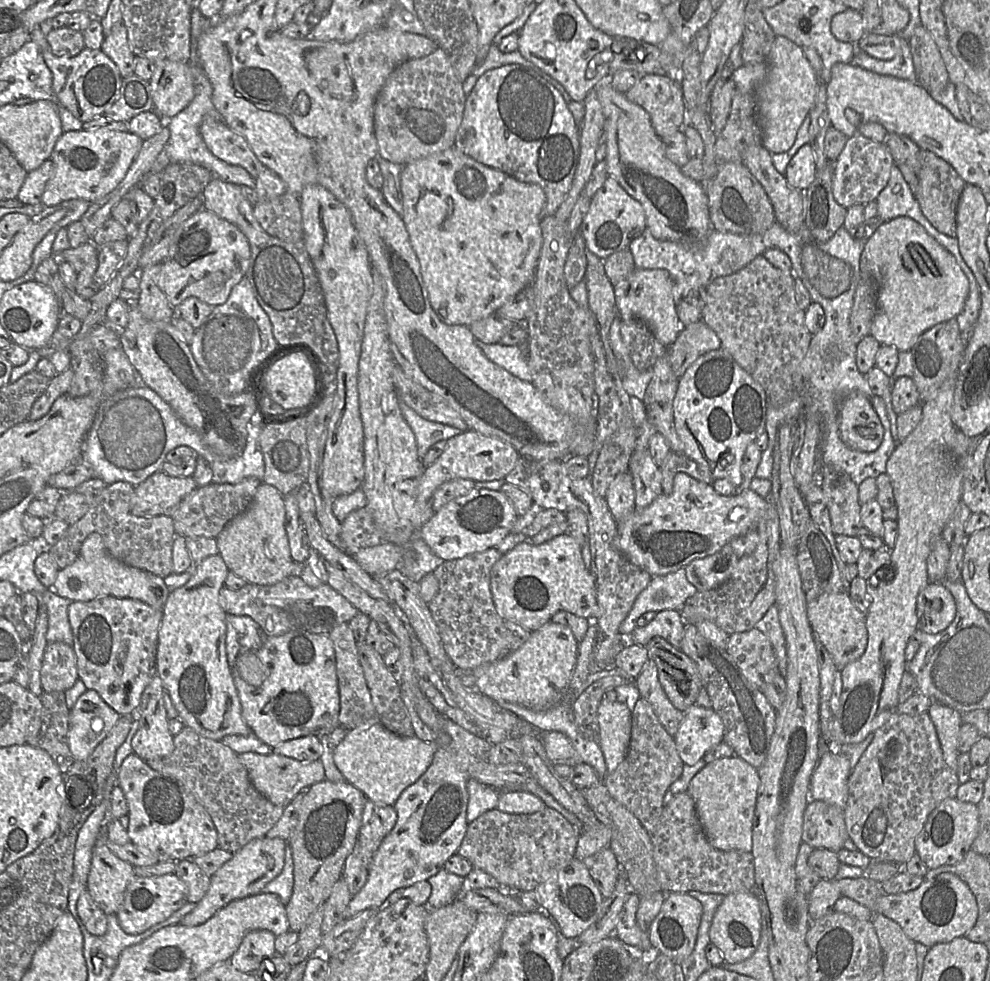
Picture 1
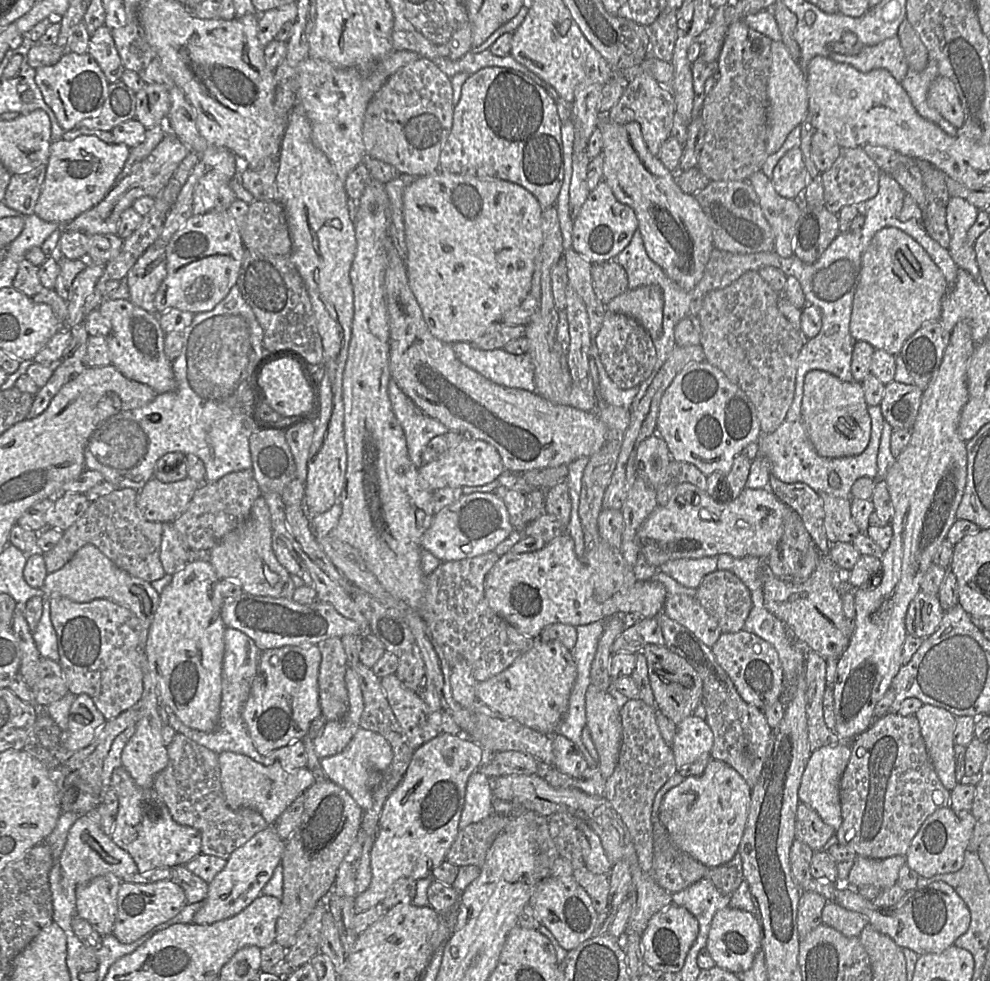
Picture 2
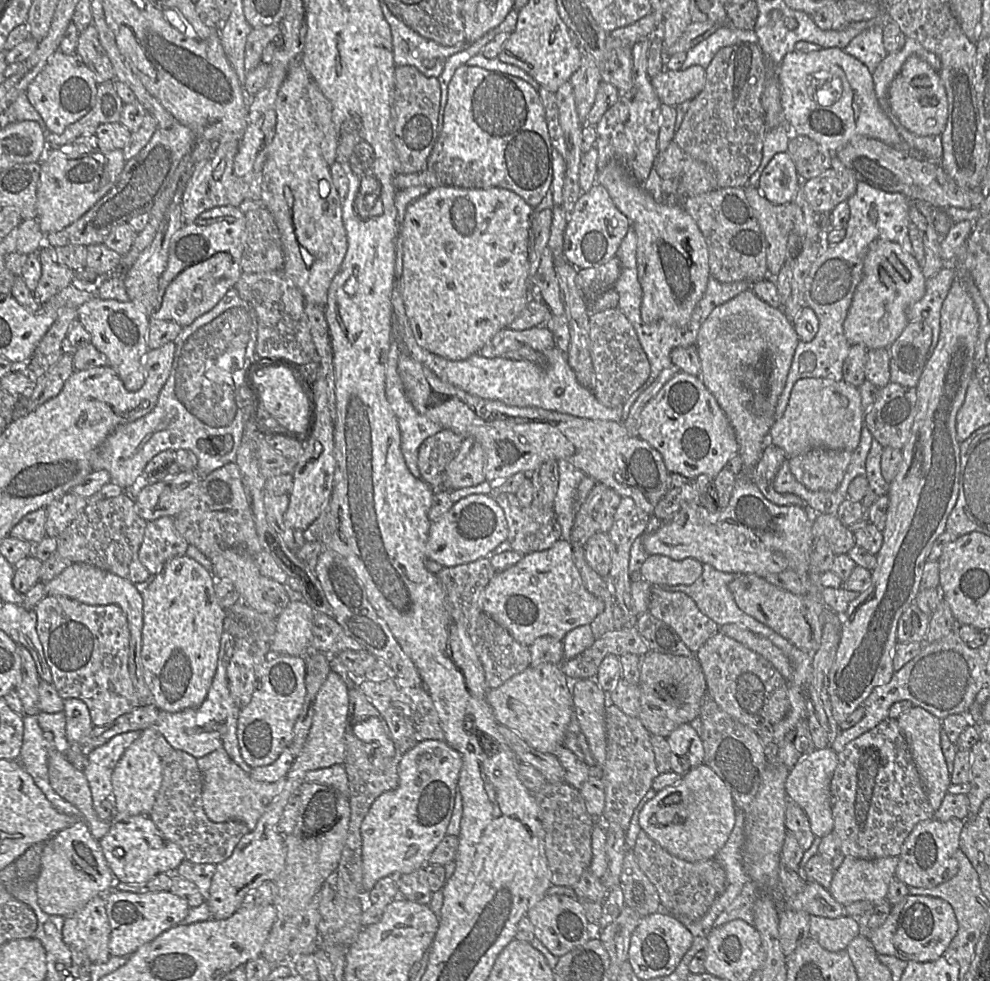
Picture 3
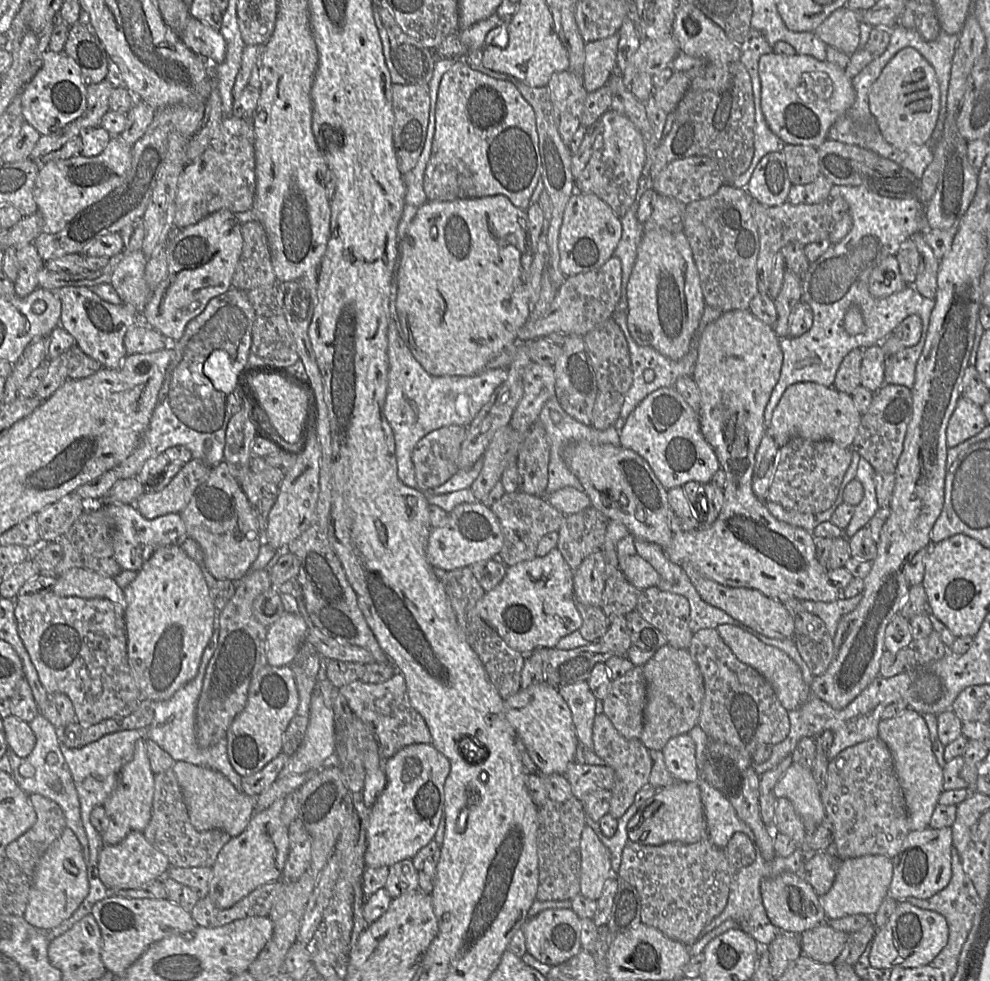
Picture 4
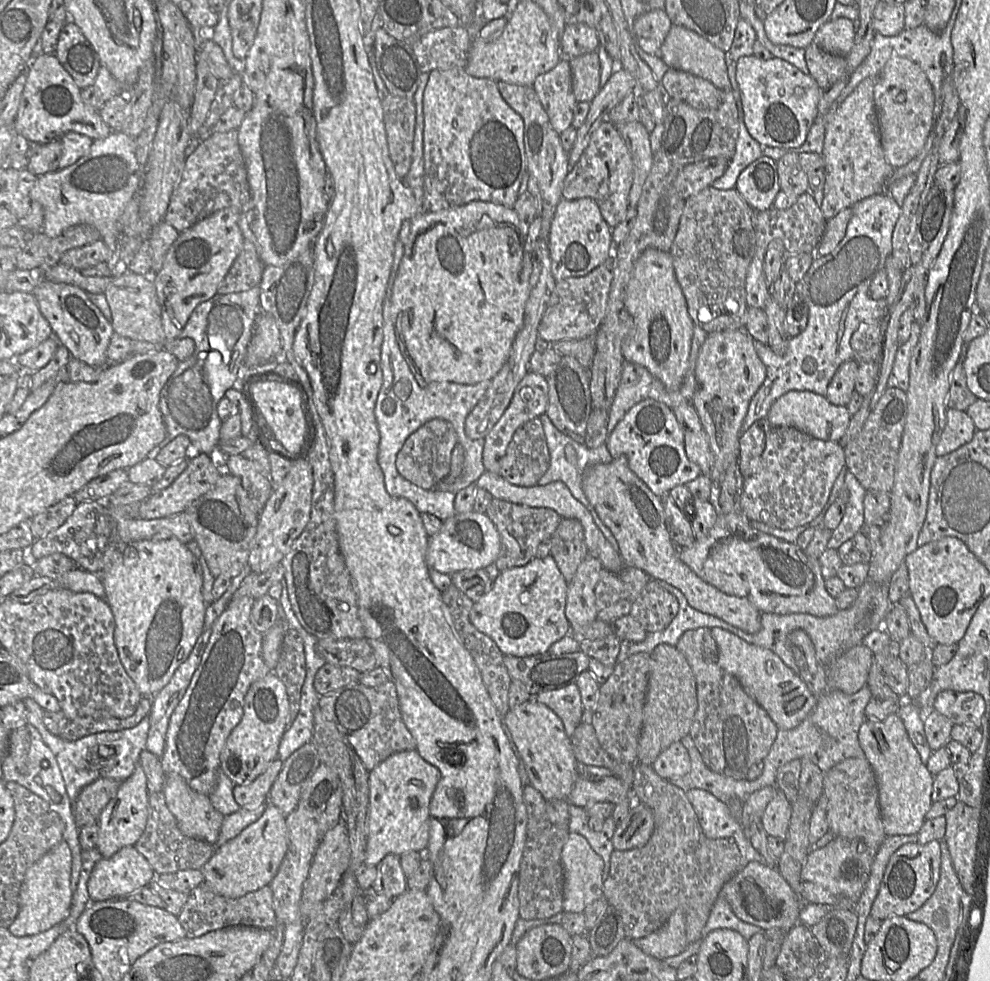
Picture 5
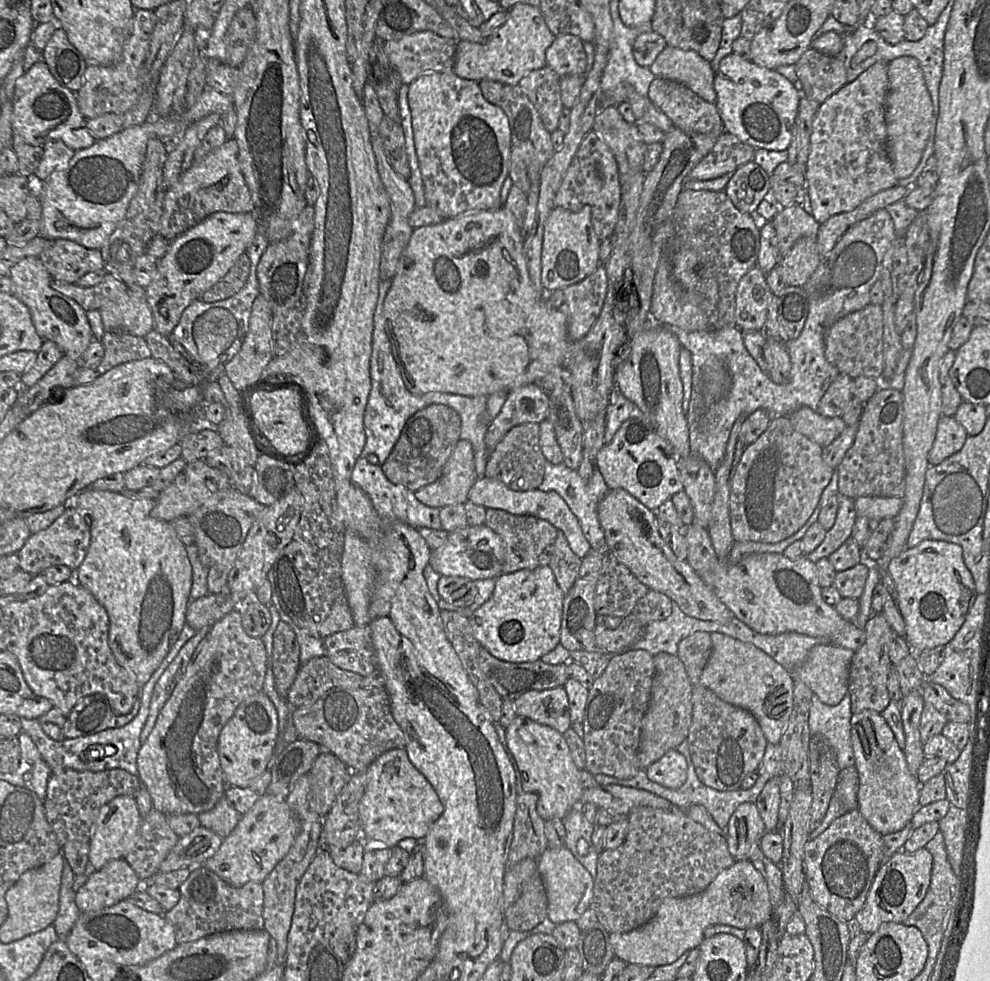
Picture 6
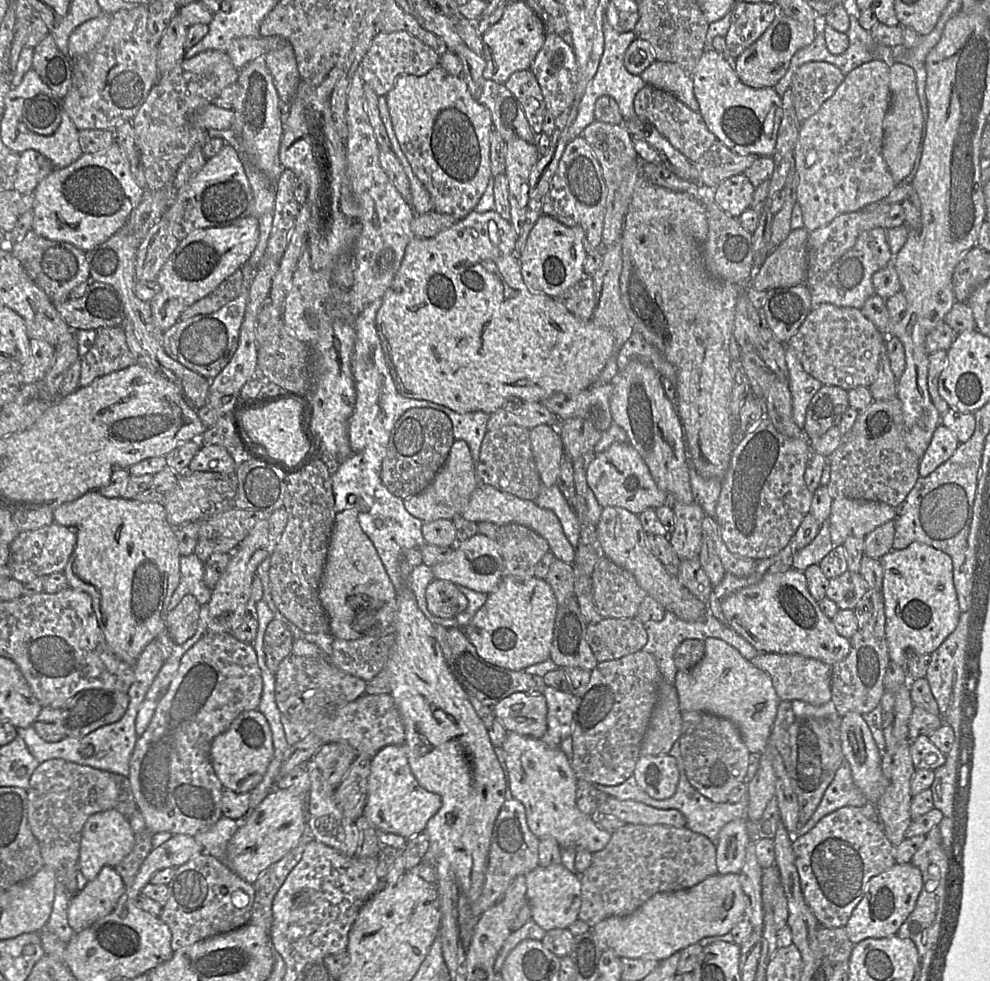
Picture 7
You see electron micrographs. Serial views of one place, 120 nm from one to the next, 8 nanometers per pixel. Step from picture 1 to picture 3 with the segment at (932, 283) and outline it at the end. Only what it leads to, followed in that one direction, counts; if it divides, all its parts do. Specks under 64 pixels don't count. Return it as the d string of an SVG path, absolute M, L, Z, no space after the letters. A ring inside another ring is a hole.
M876 239L870 246L864 259L862 279L854 292L843 329L848 341L853 344L861 344L869 349L889 348L889 346L901 335L909 323L906 311L913 303L920 300L926 291L926 278L921 266L914 256L903 250L896 242L886 239Z

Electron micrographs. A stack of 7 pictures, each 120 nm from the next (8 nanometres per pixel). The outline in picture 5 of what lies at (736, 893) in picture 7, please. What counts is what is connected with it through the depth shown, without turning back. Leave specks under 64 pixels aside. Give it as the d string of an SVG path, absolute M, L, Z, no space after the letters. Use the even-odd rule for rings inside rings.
M749 862L724 884L719 897L727 900L739 919L763 930L779 928L789 931L800 924L799 914L804 901L793 891L777 867L764 862ZM675 910L660 929L632 940L644 953L660 960L680 954L689 945L684 911Z

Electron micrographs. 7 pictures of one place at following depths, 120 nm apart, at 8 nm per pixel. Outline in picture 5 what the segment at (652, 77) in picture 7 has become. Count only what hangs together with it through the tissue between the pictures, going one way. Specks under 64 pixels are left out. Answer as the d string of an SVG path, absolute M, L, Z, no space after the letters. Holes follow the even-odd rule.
M672 25L662 44L658 56L672 69L678 69L699 76L711 82L723 92L732 90L728 67L725 61L726 52L718 49L708 40L683 26Z

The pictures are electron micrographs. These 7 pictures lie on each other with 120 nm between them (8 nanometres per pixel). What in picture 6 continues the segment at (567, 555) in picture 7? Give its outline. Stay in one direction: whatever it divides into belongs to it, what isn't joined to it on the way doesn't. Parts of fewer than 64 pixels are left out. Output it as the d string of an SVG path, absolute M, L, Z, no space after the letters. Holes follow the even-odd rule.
M486 476L479 477L468 494L468 500L485 508L496 508L514 515L531 515L550 522L561 531L572 551L583 558L592 548L584 536L577 517L572 513L565 500L555 491L541 491L538 488L529 491L514 491L503 482Z

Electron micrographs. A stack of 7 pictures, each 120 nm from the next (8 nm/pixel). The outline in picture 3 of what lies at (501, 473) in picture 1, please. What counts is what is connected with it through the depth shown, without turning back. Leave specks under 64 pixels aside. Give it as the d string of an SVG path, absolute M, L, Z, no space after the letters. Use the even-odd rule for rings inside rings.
M465 437L454 458L446 467L441 488L446 490L475 486L485 481L486 458L482 445L473 437Z

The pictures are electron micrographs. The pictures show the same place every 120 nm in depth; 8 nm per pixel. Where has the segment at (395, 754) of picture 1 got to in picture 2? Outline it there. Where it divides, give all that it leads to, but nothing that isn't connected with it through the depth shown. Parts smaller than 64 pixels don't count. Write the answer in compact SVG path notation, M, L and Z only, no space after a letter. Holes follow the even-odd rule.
M358 728L348 745L338 754L321 759L321 767L326 778L343 787L356 803L365 811L372 805L372 793L382 781L384 771L393 759L393 751L389 742L380 734Z

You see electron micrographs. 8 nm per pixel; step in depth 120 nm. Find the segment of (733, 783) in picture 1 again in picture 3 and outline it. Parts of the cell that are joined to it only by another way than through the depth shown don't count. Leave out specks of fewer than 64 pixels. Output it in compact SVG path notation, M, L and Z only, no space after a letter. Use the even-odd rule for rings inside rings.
M704 763L690 769L681 781L649 800L639 814L641 829L669 853L698 862L715 857L735 825L736 805L721 778Z

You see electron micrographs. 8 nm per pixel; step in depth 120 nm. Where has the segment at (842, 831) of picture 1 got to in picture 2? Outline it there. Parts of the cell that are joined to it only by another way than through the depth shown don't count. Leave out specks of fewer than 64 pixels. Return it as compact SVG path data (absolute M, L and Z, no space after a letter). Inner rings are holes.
M799 803L795 823L796 839L807 844L814 852L818 852L835 834L836 830L827 825L815 810Z

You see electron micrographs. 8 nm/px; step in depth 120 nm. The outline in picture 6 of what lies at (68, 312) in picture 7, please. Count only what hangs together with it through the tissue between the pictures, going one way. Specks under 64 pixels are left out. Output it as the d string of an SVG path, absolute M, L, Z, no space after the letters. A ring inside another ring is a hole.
M106 274L100 283L92 287L81 287L76 283L58 280L52 280L51 285L55 290L74 299L86 312L100 310L109 302L121 304L129 295L127 286L111 274Z

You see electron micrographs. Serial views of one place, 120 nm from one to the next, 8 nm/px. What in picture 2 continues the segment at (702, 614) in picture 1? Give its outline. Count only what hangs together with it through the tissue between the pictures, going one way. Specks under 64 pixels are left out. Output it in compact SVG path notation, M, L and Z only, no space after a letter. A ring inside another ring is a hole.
M716 570L705 576L695 598L716 619L723 633L743 630L753 607L751 591L727 570Z

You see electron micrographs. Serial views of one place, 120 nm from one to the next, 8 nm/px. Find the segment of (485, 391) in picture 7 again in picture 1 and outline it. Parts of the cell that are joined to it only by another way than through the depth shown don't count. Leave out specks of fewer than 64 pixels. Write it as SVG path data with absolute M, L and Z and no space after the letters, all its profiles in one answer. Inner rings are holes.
M451 147L402 168L402 218L420 263L430 304L447 325L470 326L488 317L532 282L542 246L543 189L485 166Z

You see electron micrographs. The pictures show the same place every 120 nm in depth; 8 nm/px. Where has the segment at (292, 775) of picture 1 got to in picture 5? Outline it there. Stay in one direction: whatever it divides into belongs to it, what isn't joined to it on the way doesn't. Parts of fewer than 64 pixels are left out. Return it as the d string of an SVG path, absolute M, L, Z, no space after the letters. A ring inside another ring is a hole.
M166 774L162 791L180 831L215 844L225 816L213 807L209 795L191 789L178 774Z

